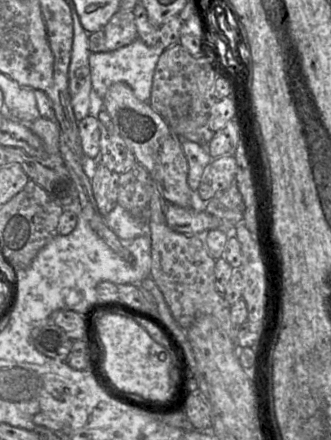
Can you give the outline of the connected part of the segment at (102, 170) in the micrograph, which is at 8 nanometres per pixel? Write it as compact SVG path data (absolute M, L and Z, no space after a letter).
M103 164L96 166L91 181L94 198L102 216L106 216L118 205L118 178L118 173Z

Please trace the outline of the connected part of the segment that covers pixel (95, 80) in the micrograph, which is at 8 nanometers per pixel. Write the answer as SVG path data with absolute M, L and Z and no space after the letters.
M137 38L130 44L116 50L91 52L89 66L92 90L95 92L95 97L102 99L113 83L125 82L131 87L138 99L149 102L154 71L164 49L166 48L160 42L154 46L148 46L140 38Z

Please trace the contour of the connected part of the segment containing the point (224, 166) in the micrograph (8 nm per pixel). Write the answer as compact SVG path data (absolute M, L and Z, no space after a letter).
M234 156L212 158L202 175L196 191L198 198L207 202L235 182L237 163Z

